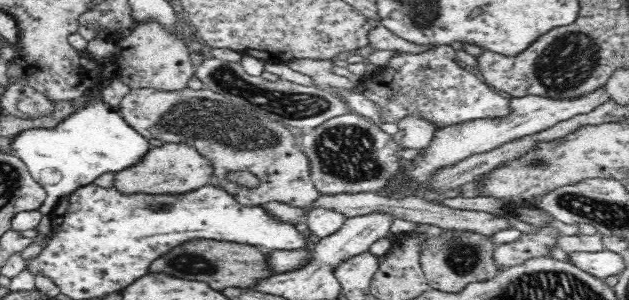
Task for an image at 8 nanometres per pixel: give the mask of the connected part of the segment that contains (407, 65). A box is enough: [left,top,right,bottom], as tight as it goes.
[352,46,510,130]

